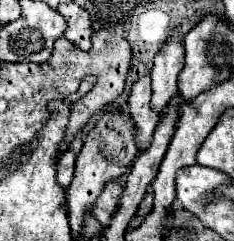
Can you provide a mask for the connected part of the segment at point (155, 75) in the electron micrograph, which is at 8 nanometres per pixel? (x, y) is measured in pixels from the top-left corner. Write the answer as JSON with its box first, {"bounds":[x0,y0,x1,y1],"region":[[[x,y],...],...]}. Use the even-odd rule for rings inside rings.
{"bounds":[152,35,184,113],"region":[[[170,35],[154,57],[152,67],[152,107],[160,113],[178,95],[178,73],[184,67],[184,37]]]}

